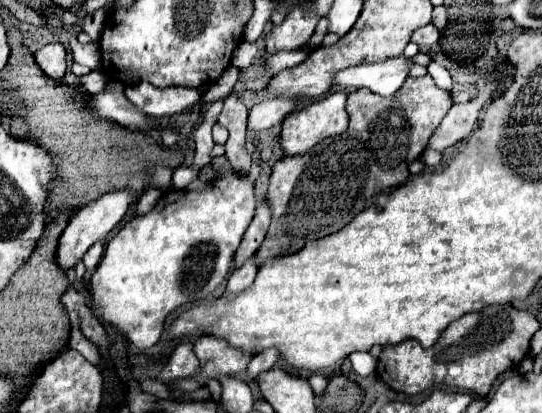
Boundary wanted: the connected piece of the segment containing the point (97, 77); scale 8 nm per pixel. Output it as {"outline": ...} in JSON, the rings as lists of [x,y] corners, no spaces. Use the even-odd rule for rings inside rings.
{"outline":[[[93,70],[89,76],[81,78],[81,84],[89,94],[101,94],[105,90],[107,78],[105,78],[105,74],[101,70]]]}

